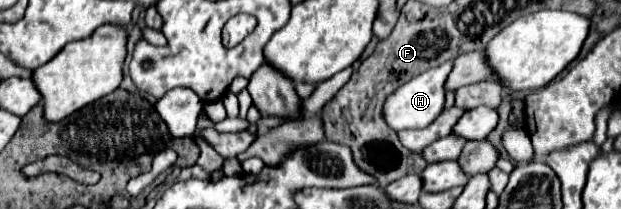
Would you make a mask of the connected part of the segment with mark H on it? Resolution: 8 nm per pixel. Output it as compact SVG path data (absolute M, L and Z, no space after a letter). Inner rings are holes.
M451 61L443 63L439 67L433 67L417 77L413 77L411 81L407 81L405 85L401 85L397 91L393 91L383 105L383 117L385 123L393 129L393 131L403 131L403 129L423 129L427 127L431 121L435 121L435 117L441 113L443 109L443 101L445 101L445 89L443 83L447 79L451 71Z

